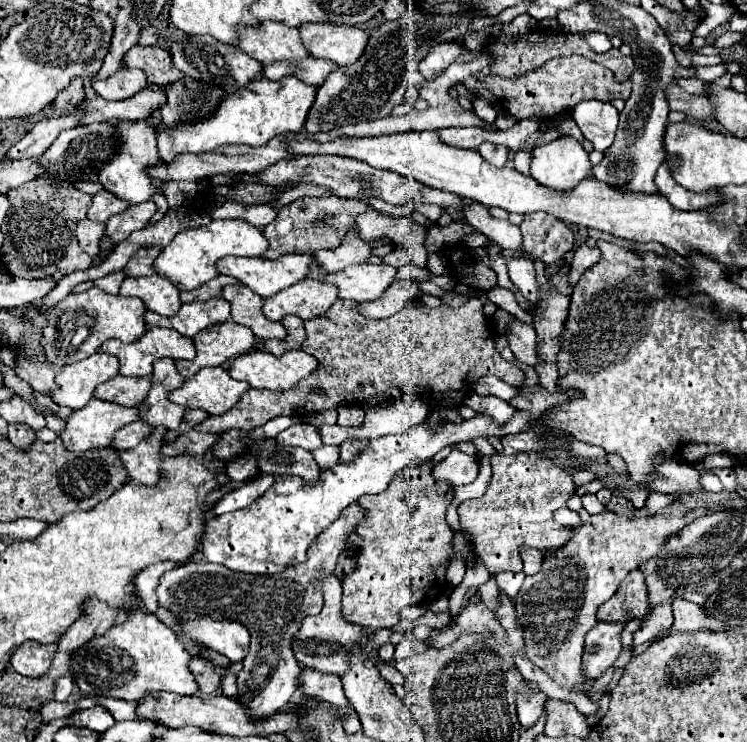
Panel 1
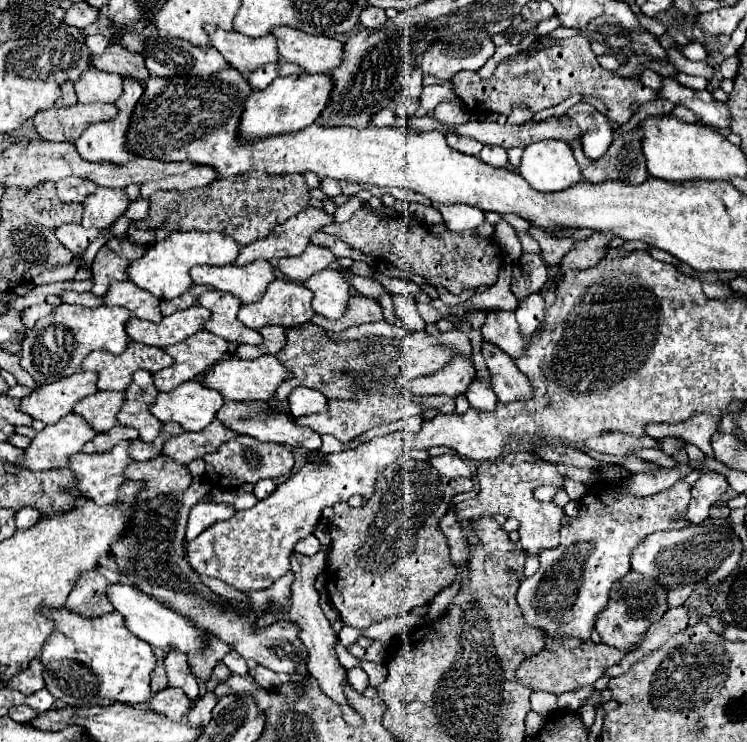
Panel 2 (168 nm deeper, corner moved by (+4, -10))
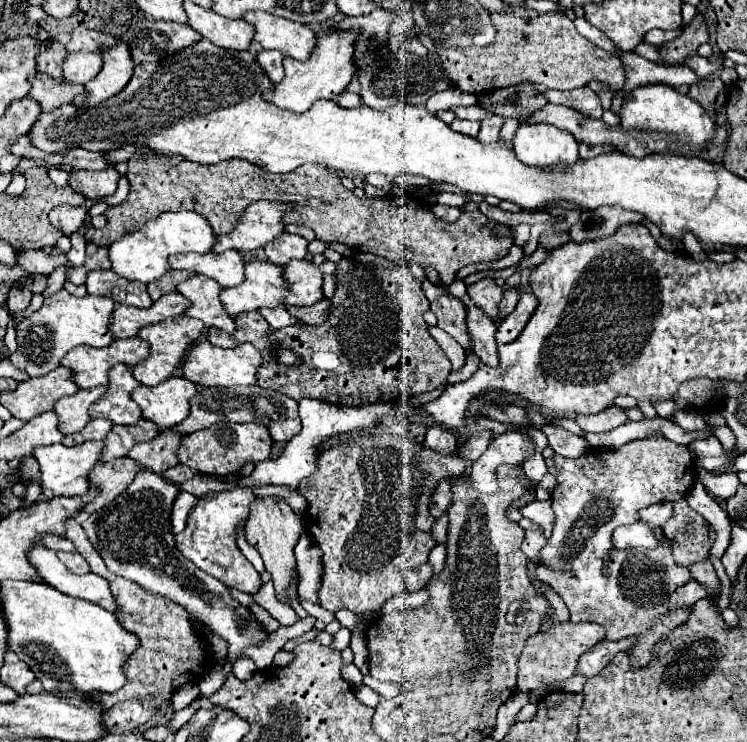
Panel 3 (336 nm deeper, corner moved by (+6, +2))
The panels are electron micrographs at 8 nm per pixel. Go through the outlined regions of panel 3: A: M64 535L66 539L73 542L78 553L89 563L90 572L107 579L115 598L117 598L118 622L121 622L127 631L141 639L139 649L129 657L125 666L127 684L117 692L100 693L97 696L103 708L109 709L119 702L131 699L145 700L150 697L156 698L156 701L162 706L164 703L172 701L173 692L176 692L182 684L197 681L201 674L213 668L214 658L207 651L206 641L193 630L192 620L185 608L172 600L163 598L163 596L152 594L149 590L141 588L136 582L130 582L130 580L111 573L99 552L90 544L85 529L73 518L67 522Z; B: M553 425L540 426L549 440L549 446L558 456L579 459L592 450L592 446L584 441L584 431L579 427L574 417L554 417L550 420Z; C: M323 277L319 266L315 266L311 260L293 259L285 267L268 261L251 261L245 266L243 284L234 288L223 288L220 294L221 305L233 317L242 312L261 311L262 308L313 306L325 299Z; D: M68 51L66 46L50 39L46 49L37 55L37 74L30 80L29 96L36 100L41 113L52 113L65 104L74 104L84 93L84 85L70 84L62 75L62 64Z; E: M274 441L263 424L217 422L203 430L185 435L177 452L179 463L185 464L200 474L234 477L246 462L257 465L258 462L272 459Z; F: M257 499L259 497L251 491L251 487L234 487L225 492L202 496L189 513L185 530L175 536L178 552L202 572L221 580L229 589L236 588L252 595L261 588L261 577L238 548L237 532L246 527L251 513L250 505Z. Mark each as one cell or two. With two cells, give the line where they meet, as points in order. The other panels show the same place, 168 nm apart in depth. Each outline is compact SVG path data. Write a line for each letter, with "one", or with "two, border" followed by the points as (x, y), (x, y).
A: one
B: two, border (553, 424), (558, 424), (582, 436)
C: two, border (284, 267), (283, 273), (288, 284), (288, 291), (284, 297), (286, 305)
D: two, border (37, 71), (41, 71), (60, 82), (67, 81)
E: one
F: one

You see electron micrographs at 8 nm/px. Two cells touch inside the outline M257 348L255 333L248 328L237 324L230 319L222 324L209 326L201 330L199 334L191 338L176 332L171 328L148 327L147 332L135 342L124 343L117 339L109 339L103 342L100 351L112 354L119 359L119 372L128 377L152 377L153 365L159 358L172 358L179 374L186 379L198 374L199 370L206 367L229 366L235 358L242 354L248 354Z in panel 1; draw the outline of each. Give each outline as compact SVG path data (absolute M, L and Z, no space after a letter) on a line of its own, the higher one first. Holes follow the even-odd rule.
M230 319L222 324L209 326L193 337L197 356L193 360L177 360L175 366L186 379L206 367L229 366L235 358L257 348L255 333Z
M148 327L147 332L135 342L124 343L117 339L103 342L100 351L112 354L119 359L119 372L128 377L152 377L153 365L159 358L172 358L177 360L193 360L197 356L197 347L193 338L176 332L171 328Z

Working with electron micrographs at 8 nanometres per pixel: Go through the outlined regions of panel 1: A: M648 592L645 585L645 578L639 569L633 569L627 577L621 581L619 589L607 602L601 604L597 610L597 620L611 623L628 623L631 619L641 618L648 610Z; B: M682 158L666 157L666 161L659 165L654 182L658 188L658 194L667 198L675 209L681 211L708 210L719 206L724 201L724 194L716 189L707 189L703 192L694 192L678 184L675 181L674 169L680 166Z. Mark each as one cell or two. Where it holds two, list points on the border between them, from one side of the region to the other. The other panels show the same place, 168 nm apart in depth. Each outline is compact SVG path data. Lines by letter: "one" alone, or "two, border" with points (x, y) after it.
A: one
B: one

